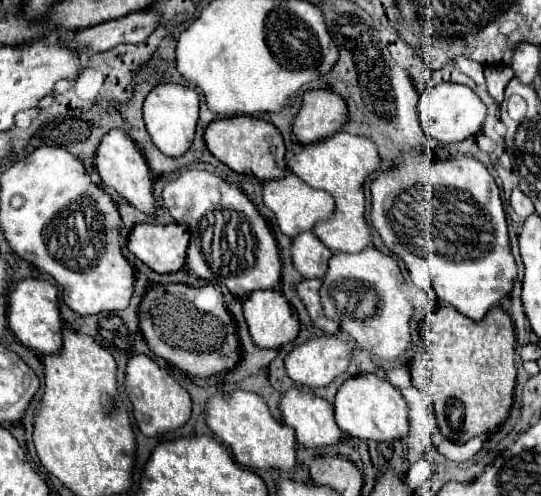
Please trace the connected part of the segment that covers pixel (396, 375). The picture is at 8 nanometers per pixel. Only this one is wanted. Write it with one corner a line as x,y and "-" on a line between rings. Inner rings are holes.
392,366
386,370
386,380
396,388
406,388
410,386
410,372
406,366
400,366
400,368

